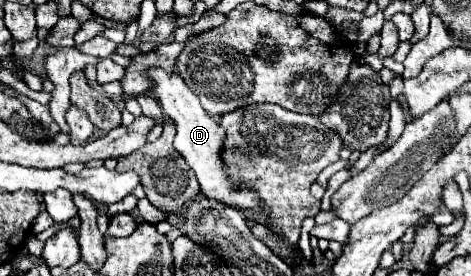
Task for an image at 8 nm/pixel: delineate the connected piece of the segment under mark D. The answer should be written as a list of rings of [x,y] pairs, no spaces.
[[[149,67],[145,71],[145,75],[149,77],[151,81],[151,93],[155,97],[155,101],[161,105],[163,113],[175,123],[177,127],[177,135],[175,135],[175,149],[183,155],[183,159],[187,161],[187,165],[195,171],[197,179],[199,179],[199,185],[201,185],[201,191],[209,197],[209,199],[217,199],[233,209],[241,209],[245,211],[245,219],[247,219],[247,225],[251,227],[255,221],[253,221],[253,213],[261,211],[263,203],[257,199],[257,195],[253,191],[237,191],[223,167],[221,167],[221,159],[219,159],[219,153],[221,153],[221,147],[223,147],[223,137],[225,137],[225,131],[223,127],[201,107],[199,99],[195,93],[191,93],[191,89],[185,85],[185,81],[177,75],[177,73],[167,73],[165,69],[161,67]]]

